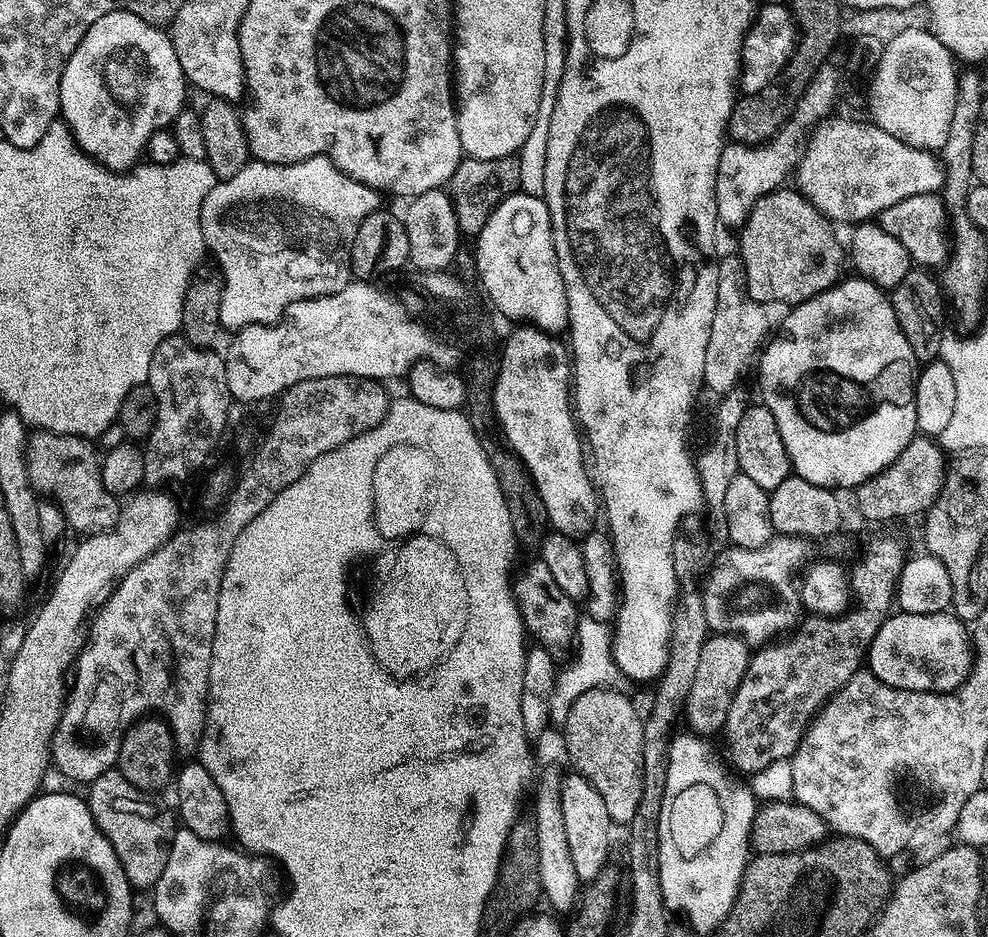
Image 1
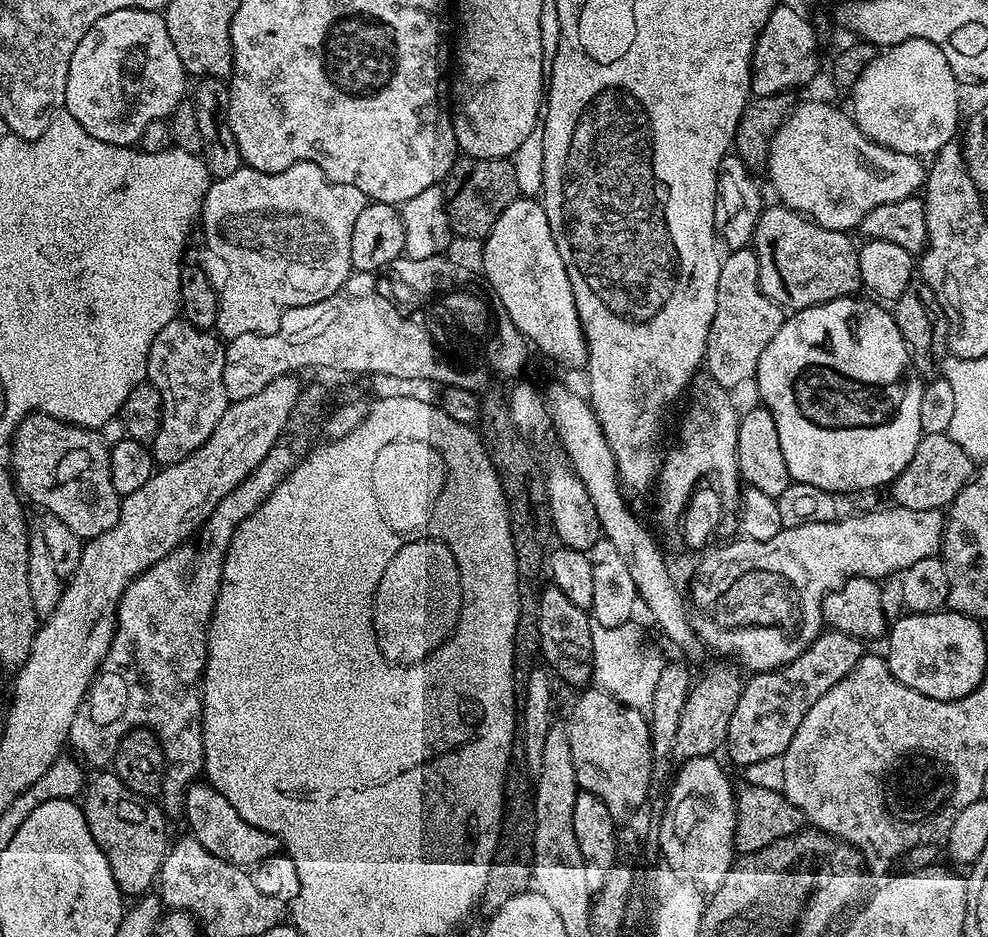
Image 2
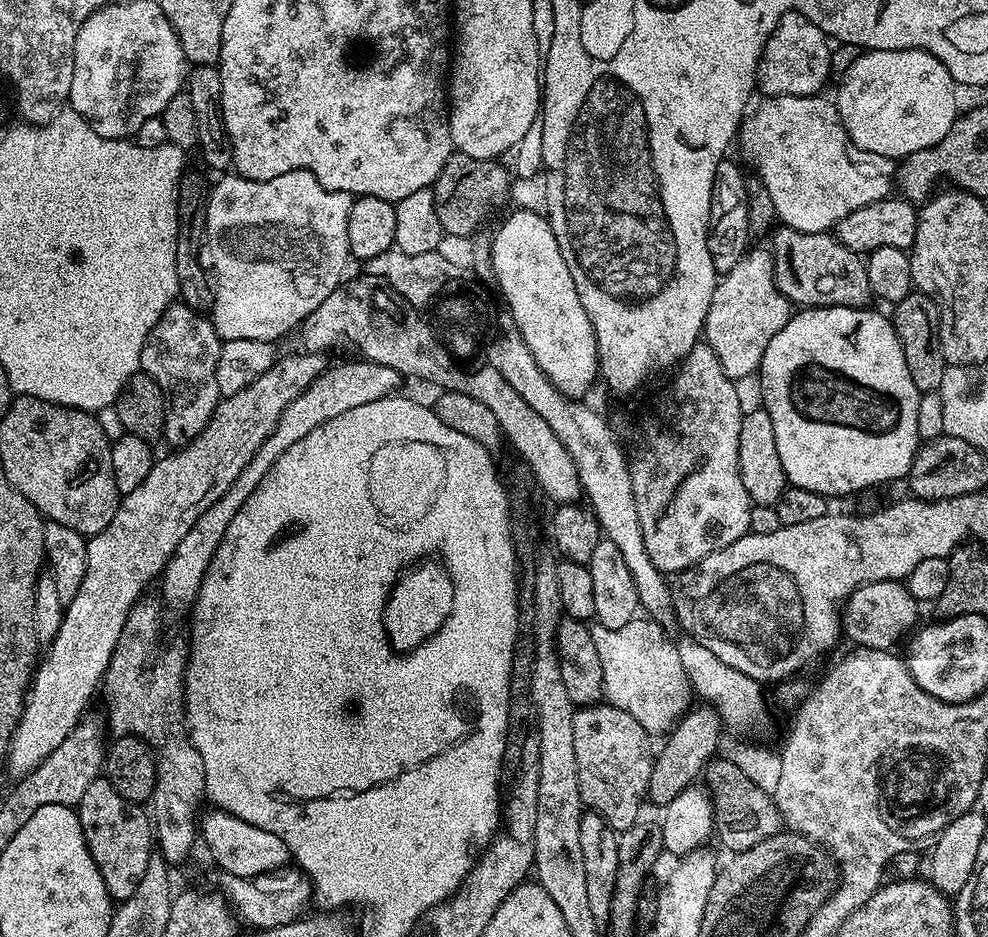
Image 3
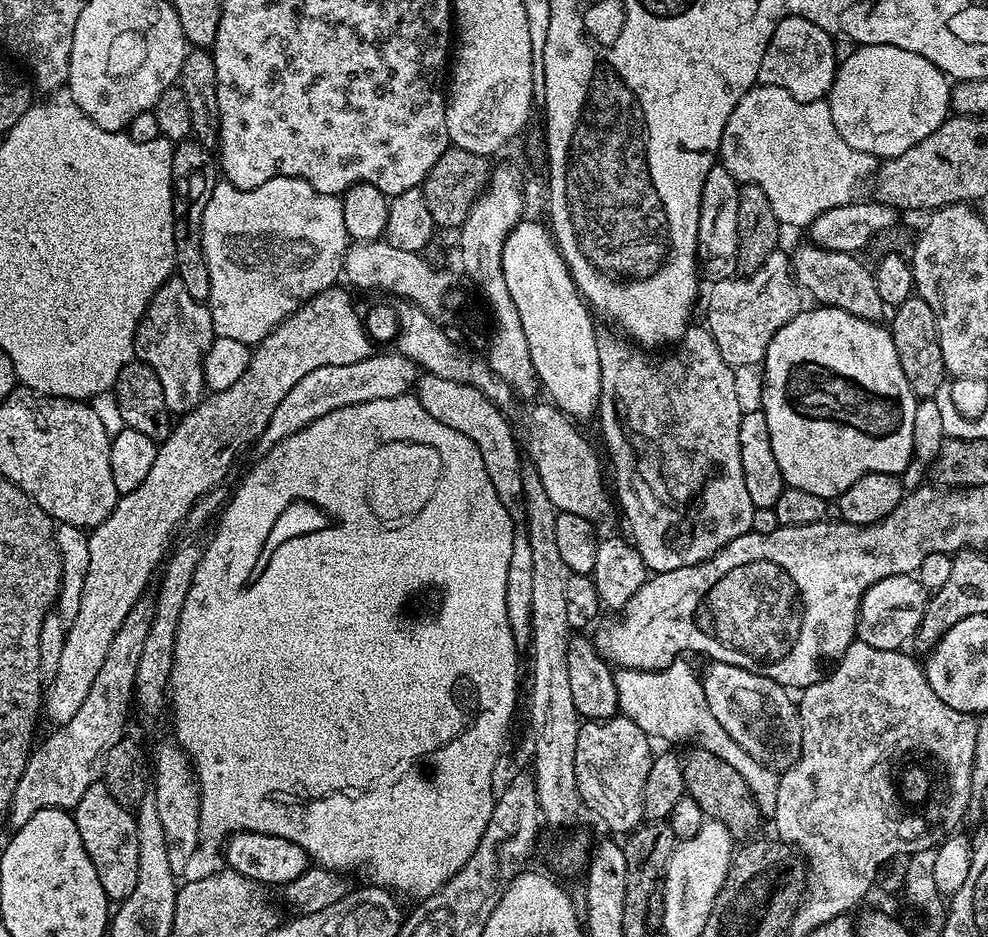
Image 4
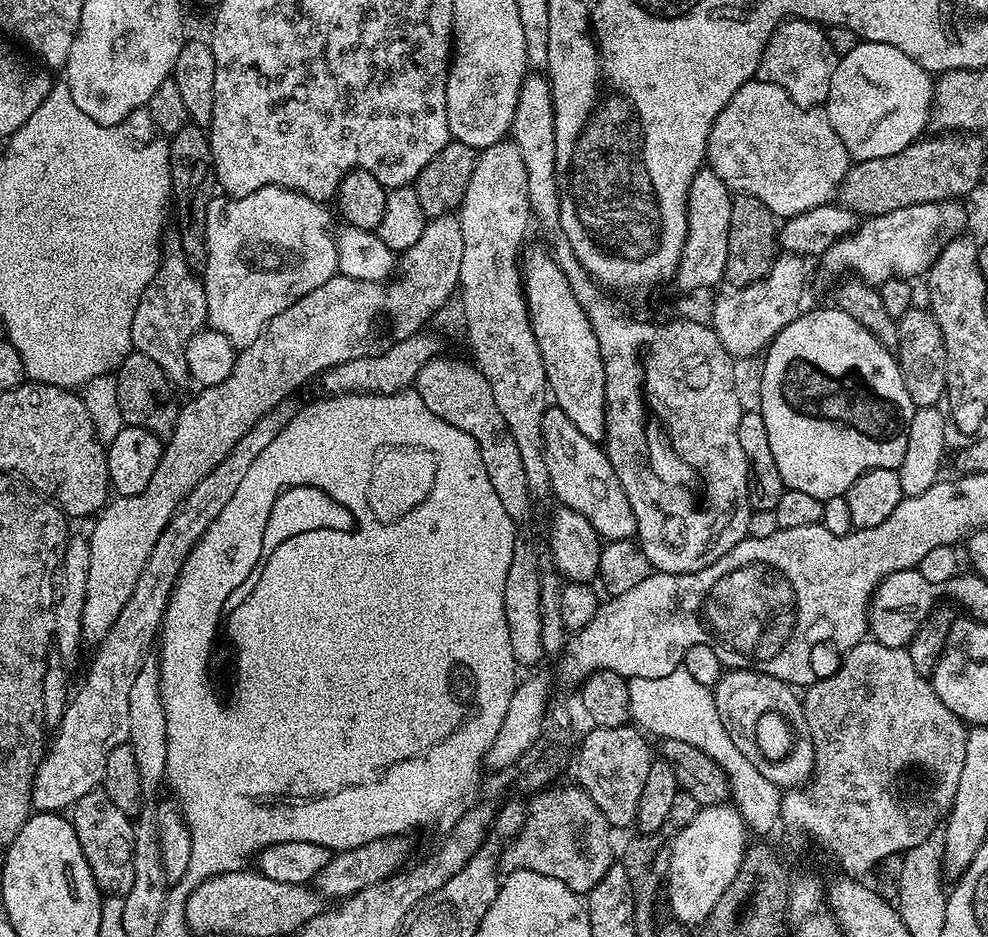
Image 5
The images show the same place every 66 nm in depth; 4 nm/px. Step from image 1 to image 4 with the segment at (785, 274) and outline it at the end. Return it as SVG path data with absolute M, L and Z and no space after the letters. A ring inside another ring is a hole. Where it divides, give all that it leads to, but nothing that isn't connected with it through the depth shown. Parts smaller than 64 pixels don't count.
M804 242L804 245L790 256L792 275L801 284L817 305L841 308L858 318L883 321L886 306L878 294L876 278L871 267L860 261L859 255L850 252L835 252L820 248L817 244Z

